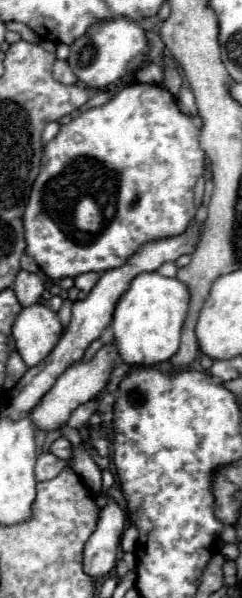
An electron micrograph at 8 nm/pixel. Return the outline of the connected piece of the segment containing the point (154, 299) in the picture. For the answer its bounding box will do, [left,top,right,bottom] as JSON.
[110,273,190,367]

